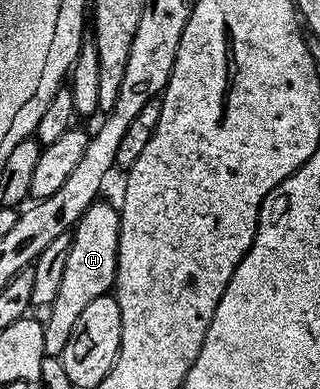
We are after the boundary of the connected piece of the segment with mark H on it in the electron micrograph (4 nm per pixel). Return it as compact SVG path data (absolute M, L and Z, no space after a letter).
M99 200L90 205L82 219L75 224L70 234L68 260L64 263L64 277L60 280L60 292L56 292L56 300L50 303L48 313L44 318L44 355L47 358L58 358L64 352L64 344L68 344L68 336L72 336L72 328L76 328L76 320L80 320L80 312L84 312L87 304L92 304L100 296L110 294L114 289L114 277L118 267L118 241L120 240L119 207L105 200Z

